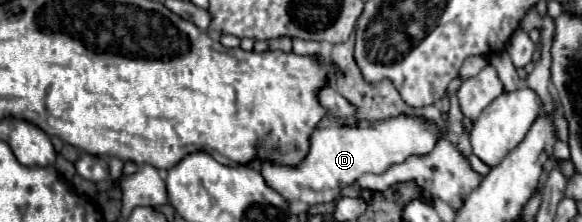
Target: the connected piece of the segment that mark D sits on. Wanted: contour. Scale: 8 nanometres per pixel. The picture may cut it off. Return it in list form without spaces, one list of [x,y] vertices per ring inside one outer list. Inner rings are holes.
[[[400,113],[396,117],[386,117],[372,123],[360,125],[328,125],[314,131],[310,139],[310,153],[296,169],[276,167],[262,163],[260,171],[266,183],[284,195],[288,201],[304,201],[308,205],[332,203],[338,199],[340,191],[364,173],[386,173],[392,165],[404,163],[412,155],[428,155],[440,139],[448,139],[448,131],[436,127],[432,121]]]

